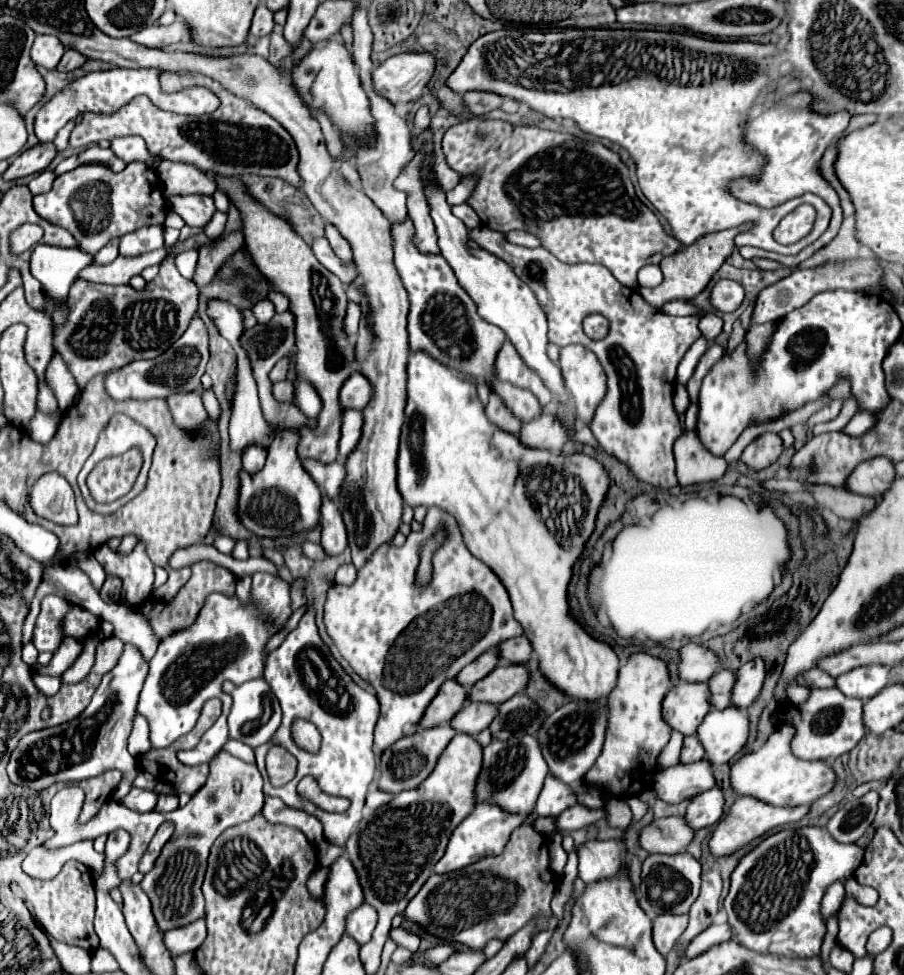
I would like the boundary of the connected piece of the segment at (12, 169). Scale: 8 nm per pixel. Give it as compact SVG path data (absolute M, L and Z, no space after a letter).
M39 142L37 146L21 152L11 162L11 166L5 170L3 178L15 180L15 178L23 178L23 176L29 176L29 174L37 174L51 164L55 154L57 154L57 150L51 142Z

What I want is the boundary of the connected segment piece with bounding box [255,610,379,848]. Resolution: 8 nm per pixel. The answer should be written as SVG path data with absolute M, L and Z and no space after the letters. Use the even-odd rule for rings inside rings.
M307 610L303 614L299 626L287 634L285 642L277 650L267 654L263 678L269 682L275 696L279 698L281 712L283 712L281 726L277 728L277 734L273 734L271 740L273 740L273 744L283 744L299 760L297 776L289 784L273 788L265 774L265 754L271 748L271 744L255 748L255 764L265 778L263 792L267 796L281 798L285 802L285 806L289 806L289 808L303 810L303 812L315 816L323 824L325 840L329 844L343 848L349 834L353 832L353 828L361 822L365 794L367 794L369 784L373 782L375 770L377 770L377 762L375 762L375 754L373 754L371 746L373 746L373 728L375 728L375 722L379 716L379 702L373 694L359 688L349 678L349 674L345 674L341 664L329 654L329 648L323 644L323 640L317 634L313 610ZM295 718L309 720L317 726L317 730L321 734L319 752L315 752L315 754L305 752L293 742L291 726L293 726ZM303 776L313 776L323 792L327 792L331 796L347 798L347 800L351 800L351 806L341 814L329 814L329 812L323 812L317 806L313 806L311 802L299 798L295 786L299 784L299 780Z

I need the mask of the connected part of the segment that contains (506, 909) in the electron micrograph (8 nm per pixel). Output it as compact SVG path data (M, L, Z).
M519 826L517 830L513 830L513 834L511 834L511 838L509 838L509 842L507 842L507 846L505 846L505 850L503 850L499 856L483 858L483 860L479 860L479 862L475 862L475 864L471 864L471 866L467 866L467 868L461 868L461 870L457 870L457 872L433 874L433 878L429 878L429 882L425 882L425 886L417 892L417 896L407 904L403 916L405 916L407 920L411 920L411 922L423 926L423 930L425 930L427 934L431 934L431 936L437 936L437 938L443 940L443 942L457 942L457 944L463 944L463 946L467 946L467 948L471 948L471 950L481 950L491 938L499 938L499 940L505 942L513 932L517 932L519 928L523 928L535 914L545 914L545 916L551 914L551 906L549 906L549 904L551 904L551 898L553 898L553 894L555 894L555 882L553 882L555 876L553 876L553 872L551 872L549 866L547 866L547 868L545 868L545 870L547 870L547 882L541 880L541 870L543 870L543 868L541 868L541 862L539 862L539 850L543 850L545 856L547 856L545 838L543 838L539 832L535 832L533 826Z

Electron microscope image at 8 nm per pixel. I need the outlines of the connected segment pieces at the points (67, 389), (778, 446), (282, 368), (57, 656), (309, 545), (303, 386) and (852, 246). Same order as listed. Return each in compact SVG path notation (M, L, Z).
M53 354L47 370L45 370L45 384L53 390L59 408L65 412L67 408L71 408L77 398L79 398L79 386L73 378L73 374L69 374L69 368L65 368L65 362L61 358L61 354Z
M767 432L745 448L745 452L741 454L741 460L751 470L763 470L779 458L781 450L783 450L783 444L781 444L779 434L769 434Z
M285 357L275 364L269 373L269 378L272 383L286 380L286 374L289 369L290 361L291 359L289 357Z
M67 638L67 640L61 642L61 646L53 654L51 662L47 666L35 666L35 670L39 674L45 674L45 676L61 676L75 662L75 658L81 654L81 650L83 650L83 642L81 640Z
M309 540L301 544L301 554L307 556L307 558L311 558L311 560L323 560L325 558L323 548L319 544L315 544L315 542L309 542Z
M301 380L295 384L295 392L293 392L293 404L307 416L307 418L315 418L315 414L319 414L321 410L321 398L315 392L313 386L309 386L309 382Z
M854 215L843 220L833 242L829 242L821 250L817 250L811 258L801 262L801 266L797 266L797 268L817 268L817 266L823 266L829 262L847 262L849 258L857 256L857 250L861 246L853 238L855 238Z

